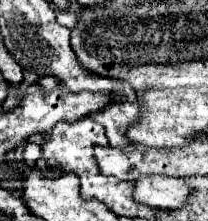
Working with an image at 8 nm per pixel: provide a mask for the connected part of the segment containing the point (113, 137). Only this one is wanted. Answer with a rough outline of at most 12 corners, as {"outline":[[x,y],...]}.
{"outline":[[131,99],[105,107],[91,119],[107,129],[111,147],[131,145],[125,131],[137,123]]}

